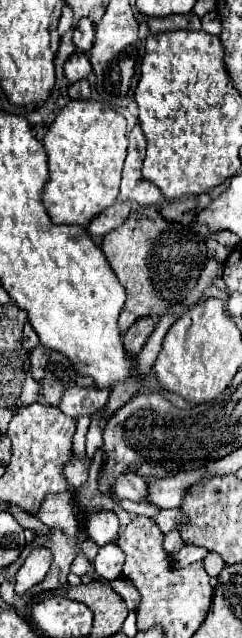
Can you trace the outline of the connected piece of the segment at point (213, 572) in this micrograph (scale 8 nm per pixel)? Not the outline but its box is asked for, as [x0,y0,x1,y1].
[204,552,224,577]

